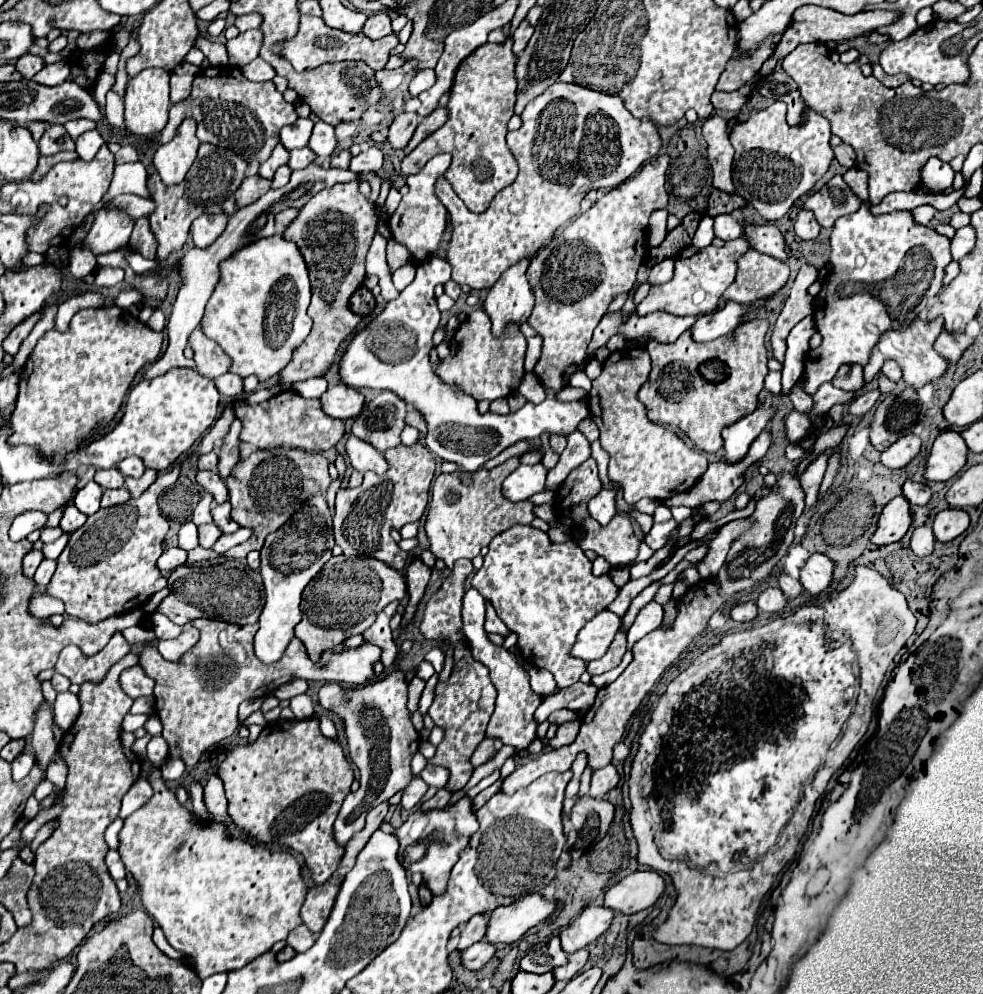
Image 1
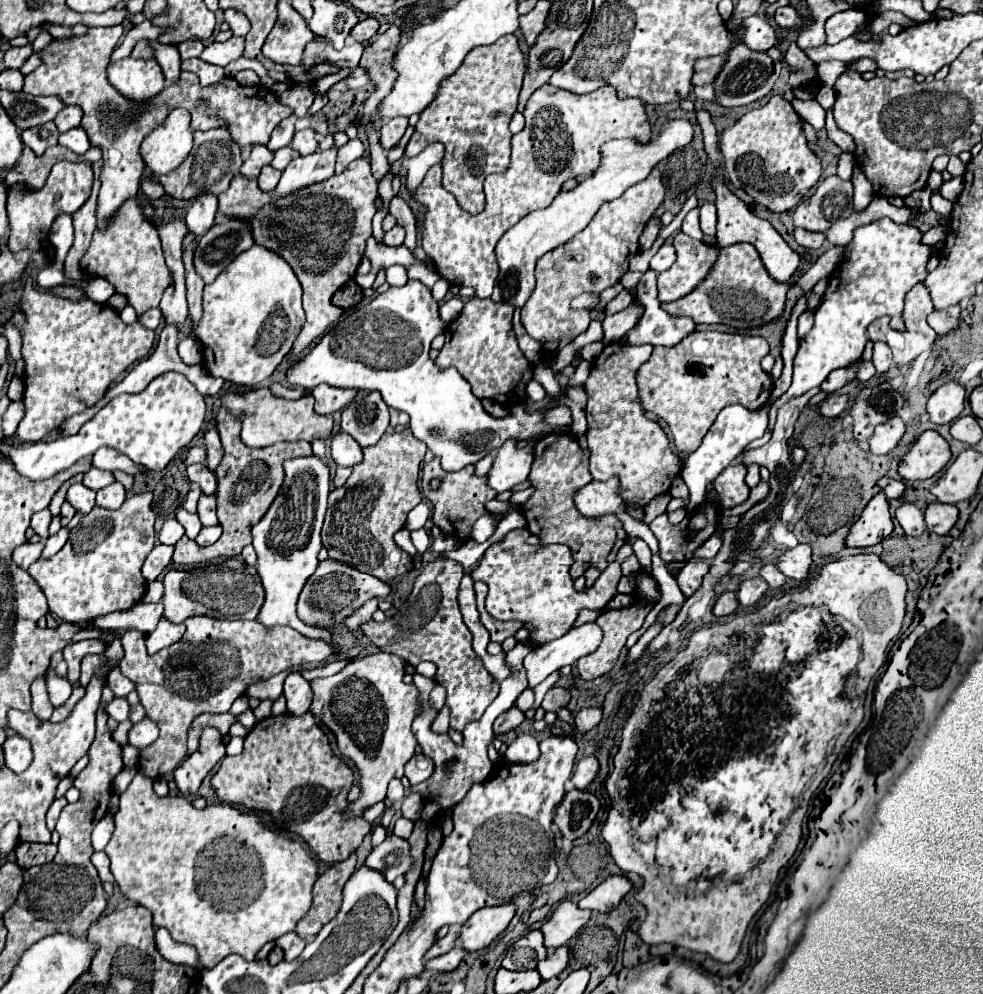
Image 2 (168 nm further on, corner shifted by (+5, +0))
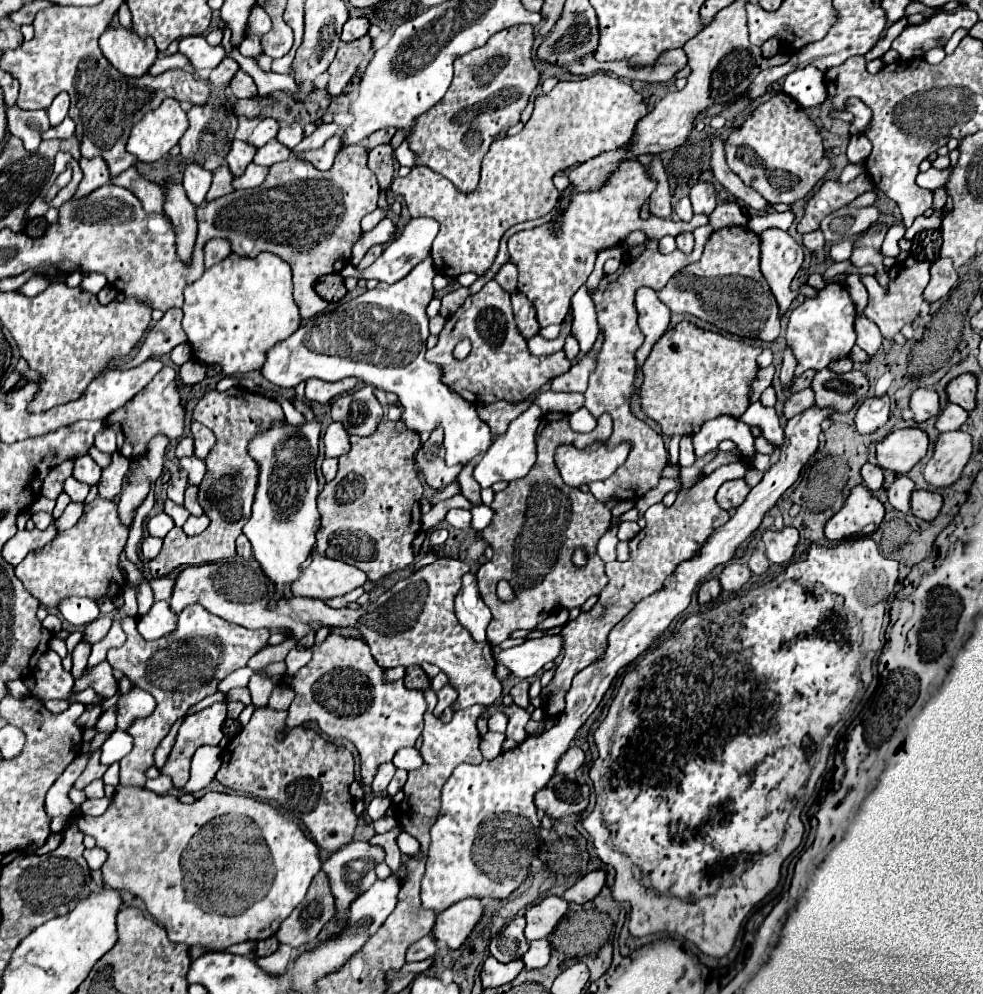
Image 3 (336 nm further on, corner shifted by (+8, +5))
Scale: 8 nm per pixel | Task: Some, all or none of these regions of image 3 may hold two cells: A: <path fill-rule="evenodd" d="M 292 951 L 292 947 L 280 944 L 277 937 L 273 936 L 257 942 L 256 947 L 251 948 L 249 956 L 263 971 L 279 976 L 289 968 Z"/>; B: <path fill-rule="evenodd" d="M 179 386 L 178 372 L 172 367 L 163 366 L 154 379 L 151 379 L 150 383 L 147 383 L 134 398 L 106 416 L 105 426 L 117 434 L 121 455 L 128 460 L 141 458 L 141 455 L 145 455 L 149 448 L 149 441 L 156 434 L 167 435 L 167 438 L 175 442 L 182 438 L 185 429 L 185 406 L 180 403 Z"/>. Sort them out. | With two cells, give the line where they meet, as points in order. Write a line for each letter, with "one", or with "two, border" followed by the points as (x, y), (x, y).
A: two, border (281, 944), (269, 955), (265, 956), (259, 956), (254, 951), (255, 947)
B: one

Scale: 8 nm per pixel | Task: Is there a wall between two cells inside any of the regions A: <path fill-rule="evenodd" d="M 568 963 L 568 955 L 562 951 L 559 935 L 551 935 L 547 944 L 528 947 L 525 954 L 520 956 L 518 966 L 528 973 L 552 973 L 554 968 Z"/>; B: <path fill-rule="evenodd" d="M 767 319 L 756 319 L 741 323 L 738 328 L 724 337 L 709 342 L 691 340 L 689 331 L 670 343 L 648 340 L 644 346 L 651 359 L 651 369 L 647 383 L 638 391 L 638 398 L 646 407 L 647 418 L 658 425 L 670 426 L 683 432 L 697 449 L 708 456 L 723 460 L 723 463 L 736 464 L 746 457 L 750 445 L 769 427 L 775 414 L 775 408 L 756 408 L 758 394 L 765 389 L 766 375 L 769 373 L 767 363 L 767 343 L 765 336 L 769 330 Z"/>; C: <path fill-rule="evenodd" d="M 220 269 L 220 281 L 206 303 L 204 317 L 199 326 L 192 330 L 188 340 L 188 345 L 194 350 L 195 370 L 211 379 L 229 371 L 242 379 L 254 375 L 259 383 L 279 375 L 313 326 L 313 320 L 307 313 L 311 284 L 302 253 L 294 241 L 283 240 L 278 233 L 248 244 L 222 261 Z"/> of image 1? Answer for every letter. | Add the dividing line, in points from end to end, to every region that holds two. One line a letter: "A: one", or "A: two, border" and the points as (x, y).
A: one
B: two, border (756, 408), (727, 424), (721, 430), (722, 447), (717, 454)
C: two, border (200, 324), (201, 329), (218, 344), (229, 358), (229, 370)

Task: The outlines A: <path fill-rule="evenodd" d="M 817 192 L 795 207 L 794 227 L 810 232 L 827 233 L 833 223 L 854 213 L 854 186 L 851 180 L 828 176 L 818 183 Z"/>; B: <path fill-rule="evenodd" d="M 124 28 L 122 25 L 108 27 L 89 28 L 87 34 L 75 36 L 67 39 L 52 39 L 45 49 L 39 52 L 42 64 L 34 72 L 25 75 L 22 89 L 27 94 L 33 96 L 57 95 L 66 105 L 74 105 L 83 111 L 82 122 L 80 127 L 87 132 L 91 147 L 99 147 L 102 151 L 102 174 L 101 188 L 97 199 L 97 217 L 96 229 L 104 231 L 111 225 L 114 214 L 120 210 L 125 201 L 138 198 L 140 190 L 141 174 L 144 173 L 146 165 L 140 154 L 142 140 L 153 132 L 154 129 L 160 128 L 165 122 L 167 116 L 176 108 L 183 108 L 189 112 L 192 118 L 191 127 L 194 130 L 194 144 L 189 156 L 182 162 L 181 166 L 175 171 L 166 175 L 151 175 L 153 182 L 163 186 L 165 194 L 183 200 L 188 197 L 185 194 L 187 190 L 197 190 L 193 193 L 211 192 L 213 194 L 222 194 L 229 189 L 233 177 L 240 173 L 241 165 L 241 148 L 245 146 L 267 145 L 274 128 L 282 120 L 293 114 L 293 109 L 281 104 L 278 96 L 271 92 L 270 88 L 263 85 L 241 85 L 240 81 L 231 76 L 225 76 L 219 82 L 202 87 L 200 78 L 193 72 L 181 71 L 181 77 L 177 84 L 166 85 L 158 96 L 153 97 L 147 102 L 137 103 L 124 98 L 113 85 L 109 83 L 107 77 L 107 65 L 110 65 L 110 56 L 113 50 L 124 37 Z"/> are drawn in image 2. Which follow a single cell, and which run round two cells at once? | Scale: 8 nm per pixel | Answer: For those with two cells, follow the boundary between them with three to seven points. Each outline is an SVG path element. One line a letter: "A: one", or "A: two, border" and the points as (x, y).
A: one
B: two, border (194, 131), (223, 127), (241, 147)

